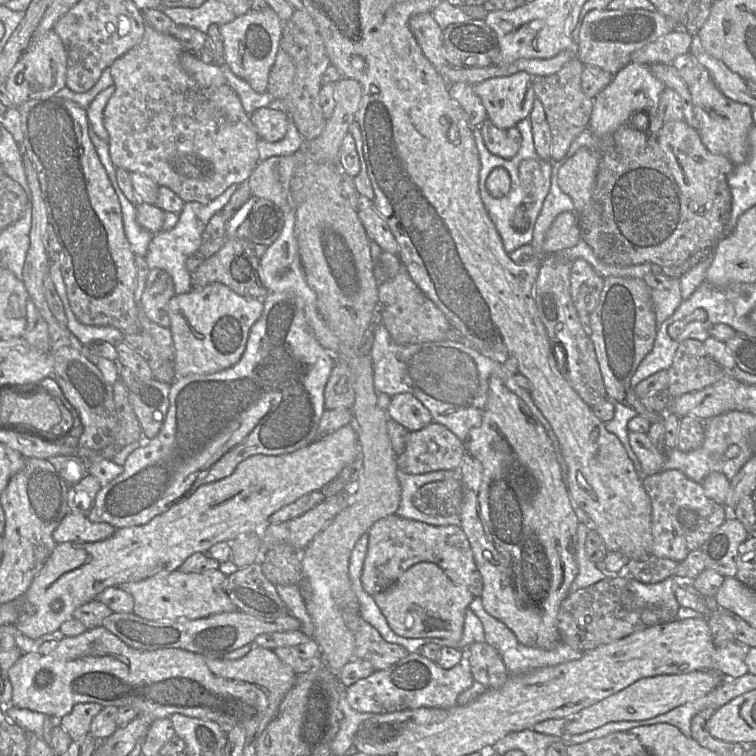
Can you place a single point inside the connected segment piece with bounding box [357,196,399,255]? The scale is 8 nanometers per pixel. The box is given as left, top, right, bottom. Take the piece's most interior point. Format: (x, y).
(376, 227)

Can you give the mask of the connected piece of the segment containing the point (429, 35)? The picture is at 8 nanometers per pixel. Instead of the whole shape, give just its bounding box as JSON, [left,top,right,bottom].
[408,12,450,68]

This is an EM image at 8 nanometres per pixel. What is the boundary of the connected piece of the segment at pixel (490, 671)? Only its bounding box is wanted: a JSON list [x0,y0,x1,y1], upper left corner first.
[467,639,510,689]

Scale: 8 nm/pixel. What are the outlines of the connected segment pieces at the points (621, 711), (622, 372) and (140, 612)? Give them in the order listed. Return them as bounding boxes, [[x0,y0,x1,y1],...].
[[564,670,725,734],[590,276,660,422],[119,569,238,620]]

